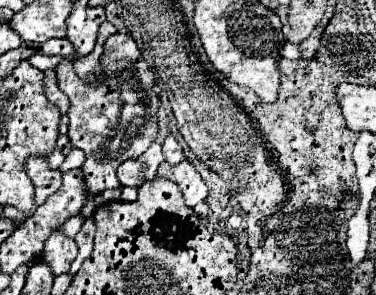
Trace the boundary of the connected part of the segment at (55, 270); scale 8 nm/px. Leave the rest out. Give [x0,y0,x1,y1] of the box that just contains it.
[43,231,77,277]

